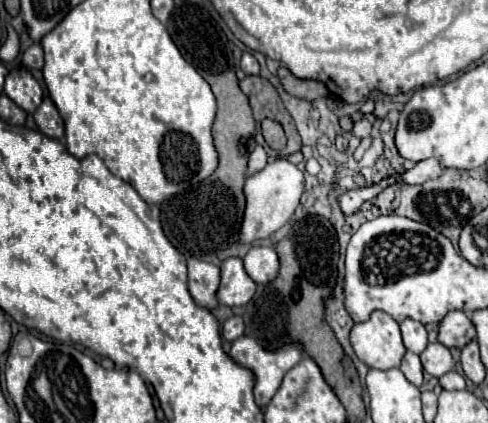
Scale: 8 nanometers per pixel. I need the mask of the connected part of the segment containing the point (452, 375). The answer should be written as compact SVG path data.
M449 371L439 379L439 385L443 389L465 389L465 377L459 375L457 371Z

